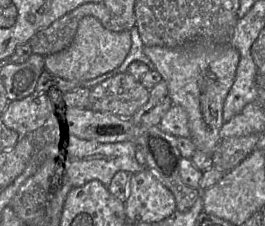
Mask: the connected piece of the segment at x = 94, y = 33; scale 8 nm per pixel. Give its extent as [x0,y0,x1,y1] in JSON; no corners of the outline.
[44,16,131,81]

